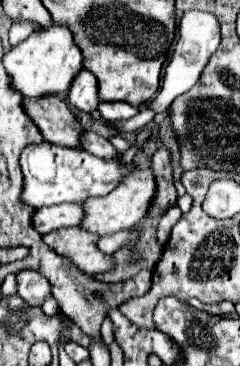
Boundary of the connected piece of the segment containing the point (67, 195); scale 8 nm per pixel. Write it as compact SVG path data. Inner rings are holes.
M42 142L30 144L20 156L22 174L24 174L24 192L22 200L34 208L60 204L60 202L84 202L92 196L106 196L120 184L124 174L134 172L134 162L122 164L122 154L116 160L100 160L84 148L64 148L58 144Z

